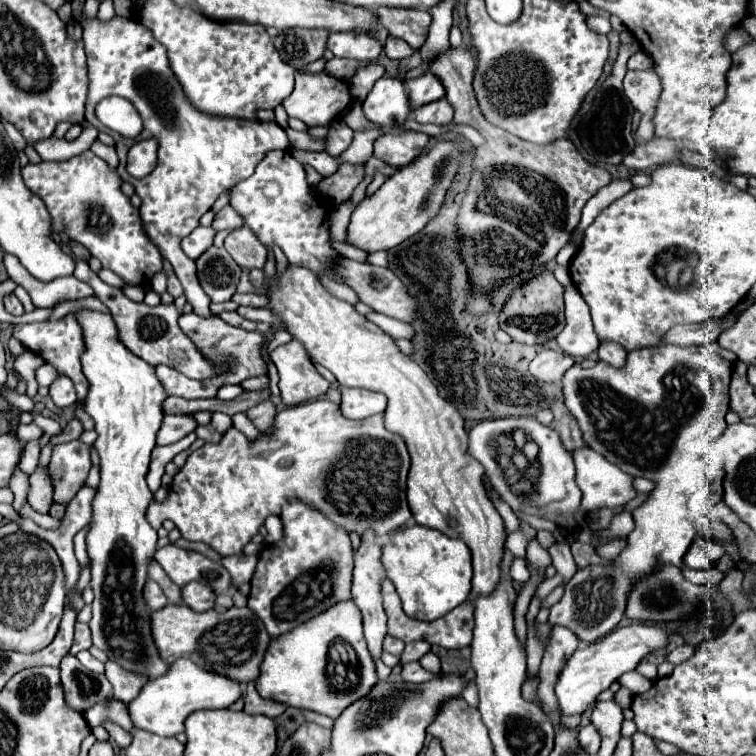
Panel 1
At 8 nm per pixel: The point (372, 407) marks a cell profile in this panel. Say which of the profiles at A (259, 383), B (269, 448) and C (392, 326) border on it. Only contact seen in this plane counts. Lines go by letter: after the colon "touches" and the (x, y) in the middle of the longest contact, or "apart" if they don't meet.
A: apart
B: touches (358, 419)
C: apart

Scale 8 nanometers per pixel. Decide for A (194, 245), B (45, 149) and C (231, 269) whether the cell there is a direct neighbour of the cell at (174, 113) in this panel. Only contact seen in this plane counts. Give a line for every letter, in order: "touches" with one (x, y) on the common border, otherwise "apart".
A: touches (182, 248)
B: touches (93, 125)
C: touches (200, 284)

